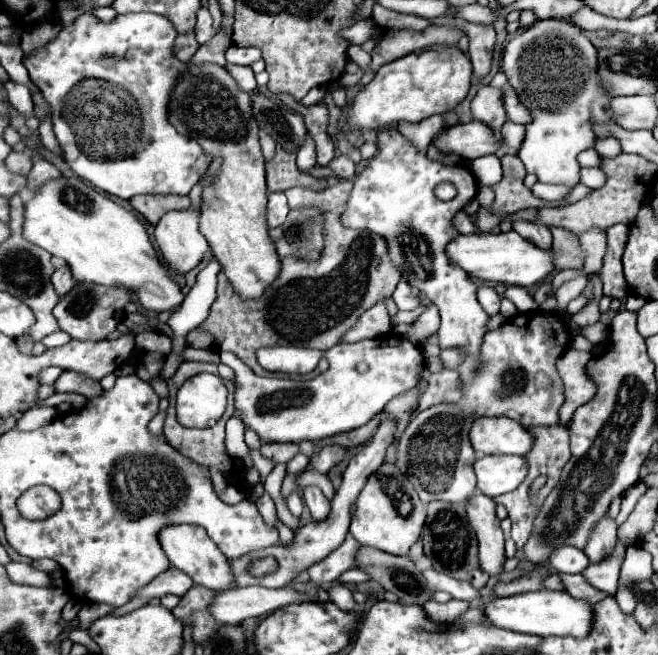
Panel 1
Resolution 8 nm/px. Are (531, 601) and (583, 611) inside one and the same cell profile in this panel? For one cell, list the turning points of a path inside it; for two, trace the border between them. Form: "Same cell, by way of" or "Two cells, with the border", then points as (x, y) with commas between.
Same cell, by way of (533, 603)

